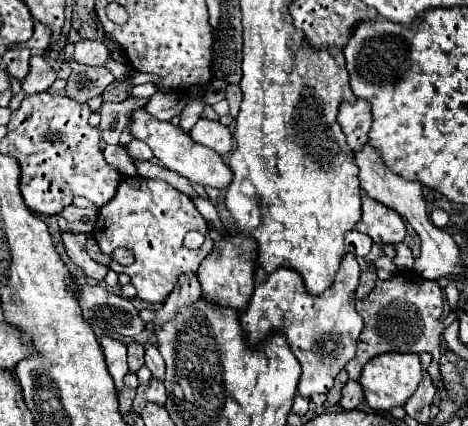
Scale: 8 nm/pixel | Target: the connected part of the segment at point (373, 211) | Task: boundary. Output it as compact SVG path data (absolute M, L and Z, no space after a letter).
M365 191L361 193L361 201L363 201L363 217L355 225L355 229L369 235L377 245L401 243L407 231L403 217L393 209L373 201Z

